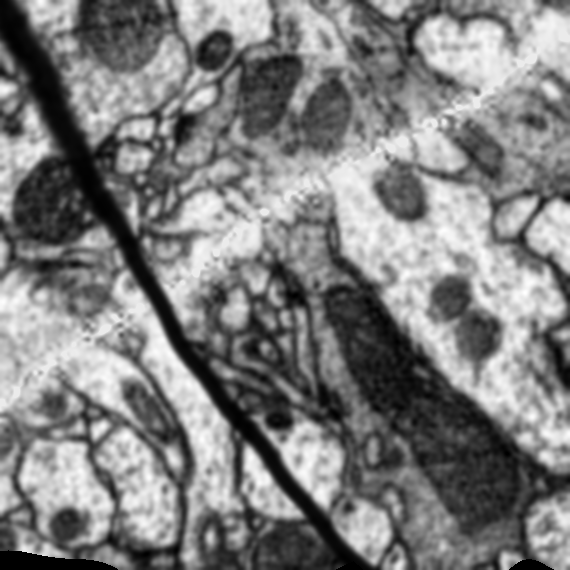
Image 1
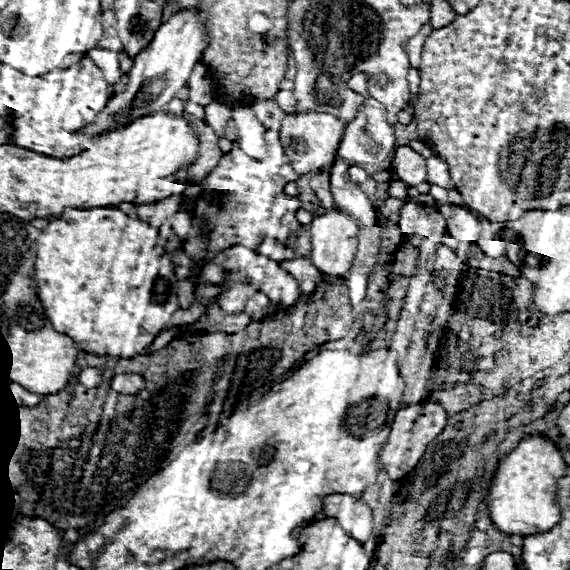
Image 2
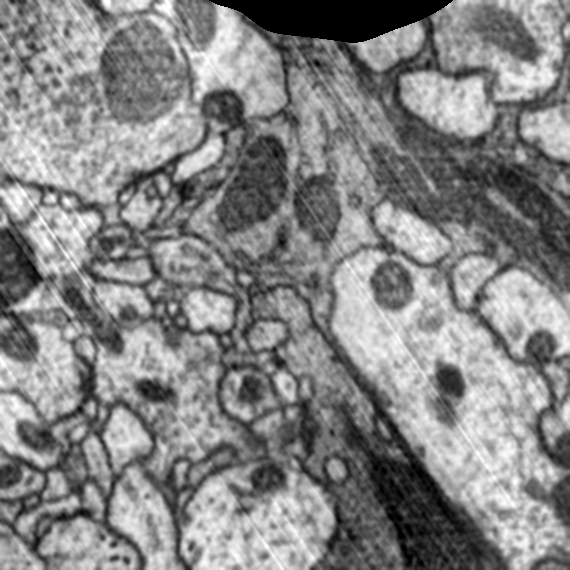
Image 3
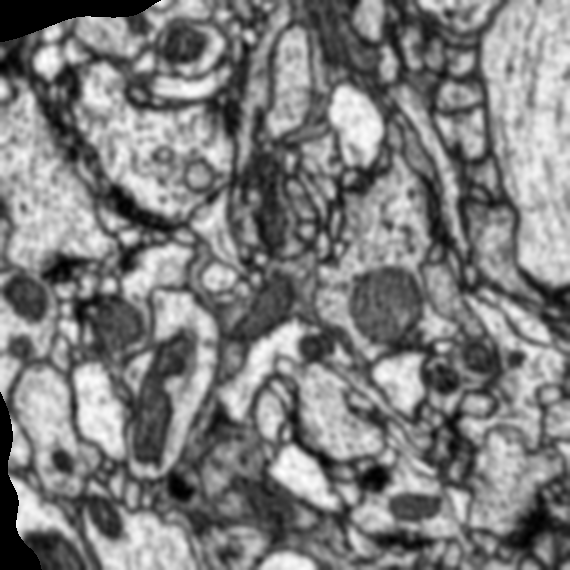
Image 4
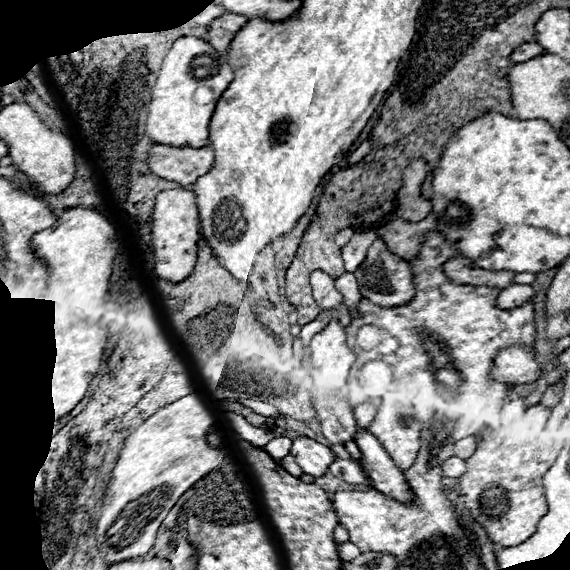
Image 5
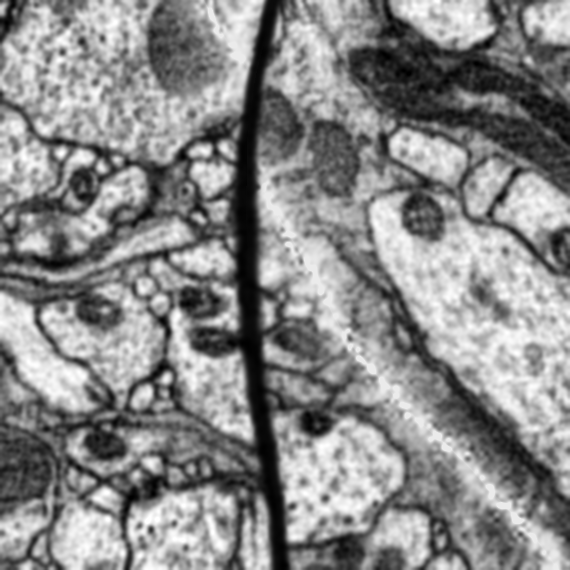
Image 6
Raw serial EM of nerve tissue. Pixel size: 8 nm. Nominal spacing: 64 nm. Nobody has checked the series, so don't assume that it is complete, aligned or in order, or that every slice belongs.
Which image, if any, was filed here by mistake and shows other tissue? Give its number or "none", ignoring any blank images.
4

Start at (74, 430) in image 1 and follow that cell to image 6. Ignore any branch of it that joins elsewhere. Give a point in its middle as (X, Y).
(81, 482)

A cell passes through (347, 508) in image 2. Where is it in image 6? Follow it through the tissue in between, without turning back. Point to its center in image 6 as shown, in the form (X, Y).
(483, 186)

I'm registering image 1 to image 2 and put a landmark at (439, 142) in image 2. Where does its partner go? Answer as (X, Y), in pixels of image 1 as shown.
(106, 136)

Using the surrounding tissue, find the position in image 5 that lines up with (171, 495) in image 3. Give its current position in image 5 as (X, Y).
(536, 293)

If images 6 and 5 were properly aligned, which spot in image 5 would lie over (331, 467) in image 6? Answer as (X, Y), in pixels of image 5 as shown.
(494, 175)

